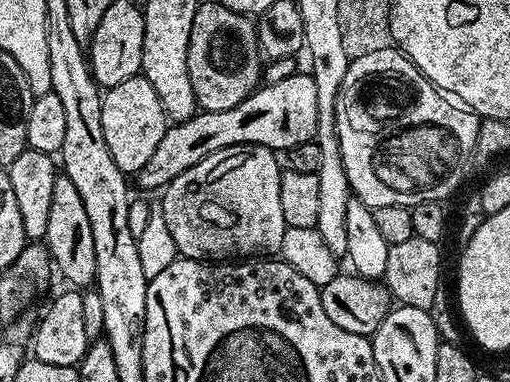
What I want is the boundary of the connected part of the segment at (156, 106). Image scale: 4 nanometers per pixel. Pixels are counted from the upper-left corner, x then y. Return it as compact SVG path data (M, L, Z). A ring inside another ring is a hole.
M141 74L109 88L102 97L100 121L104 125L104 141L108 141L108 153L121 171L135 173L148 164L148 159L160 144L168 128L168 120L156 97L156 89Z

